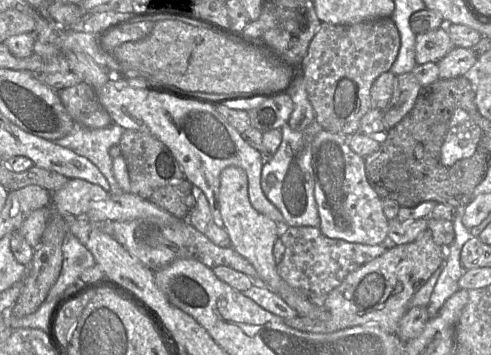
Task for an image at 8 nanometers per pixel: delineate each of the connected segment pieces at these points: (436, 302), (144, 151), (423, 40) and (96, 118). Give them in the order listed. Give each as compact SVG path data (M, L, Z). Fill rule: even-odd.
M457 212L457 216L452 220L455 237L446 248L444 267L427 305L430 318L436 316L444 302L459 289L458 281L464 272L460 263L460 253L464 243L472 237L470 230L463 225L462 217L463 215Z
M125 130L119 147L127 164L132 194L149 200L157 189L185 179L181 166L170 150L150 134Z
M445 27L416 35L415 60L418 65L428 62L438 63L453 48Z
M80 82L74 86L59 90L58 95L66 111L75 123L90 129L106 128L113 123L110 115L99 102L96 91L85 82Z

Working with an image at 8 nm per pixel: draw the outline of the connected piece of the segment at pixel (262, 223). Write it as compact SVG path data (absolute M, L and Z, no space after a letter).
M229 166L222 170L219 207L224 229L231 240L231 247L253 265L261 285L268 287L282 297L291 295L293 292L301 292L287 285L277 272L273 247L280 236L281 228L273 220L260 214L252 207L248 196L248 177L243 169Z

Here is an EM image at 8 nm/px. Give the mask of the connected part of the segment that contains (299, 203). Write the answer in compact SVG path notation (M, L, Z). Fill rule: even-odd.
M316 123L302 131L283 125L282 141L271 158L266 158L261 173L261 188L266 198L281 212L286 225L319 227L320 217L314 196L315 180L312 168L312 143L318 132ZM274 175L276 183L270 186L268 176Z

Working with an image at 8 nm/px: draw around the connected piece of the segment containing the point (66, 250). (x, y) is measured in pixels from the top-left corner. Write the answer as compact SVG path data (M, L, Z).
M67 235L63 246L63 263L60 275L49 290L45 301L51 301L65 290L81 273L96 264L93 254L75 237Z

